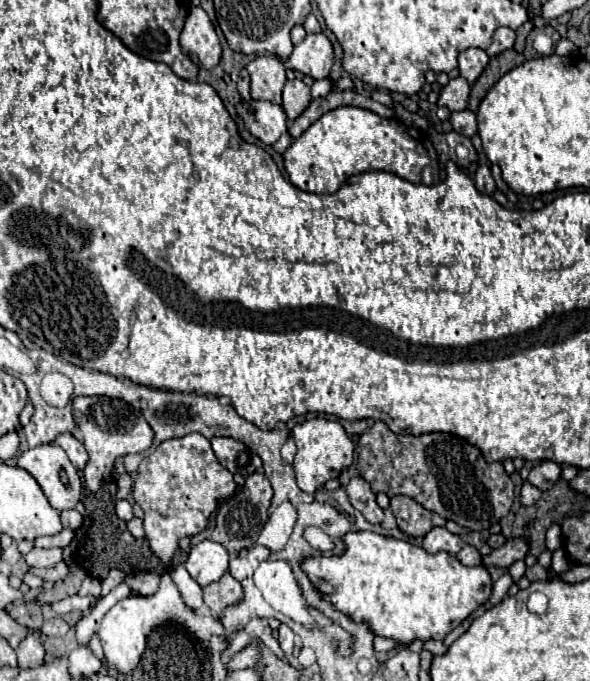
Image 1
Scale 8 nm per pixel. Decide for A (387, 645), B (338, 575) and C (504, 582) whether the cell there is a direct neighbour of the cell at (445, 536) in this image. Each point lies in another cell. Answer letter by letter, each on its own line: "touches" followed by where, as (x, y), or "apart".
A: apart
B: touches (435, 552)
C: apart

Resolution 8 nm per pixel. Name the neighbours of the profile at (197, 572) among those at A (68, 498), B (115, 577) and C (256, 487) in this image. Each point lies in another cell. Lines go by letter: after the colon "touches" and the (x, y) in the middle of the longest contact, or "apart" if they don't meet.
A: apart
B: apart
C: touches (222, 545)

